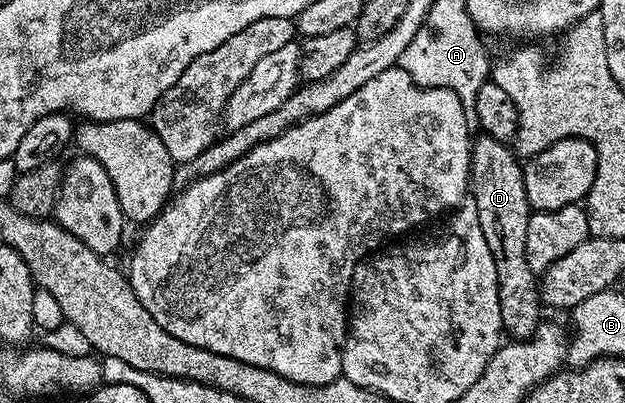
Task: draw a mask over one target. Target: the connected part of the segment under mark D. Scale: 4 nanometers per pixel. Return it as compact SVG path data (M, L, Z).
M480 134L471 144L469 195L477 205L477 221L481 221L481 233L485 233L489 253L493 253L493 265L497 265L497 301L501 307L504 332L512 340L527 339L541 322L539 279L537 273L533 269L529 269L529 261L525 261L525 229L529 229L529 217L533 212L525 197L522 166L520 160L517 161L515 158L517 158L516 152L508 144L485 134Z

